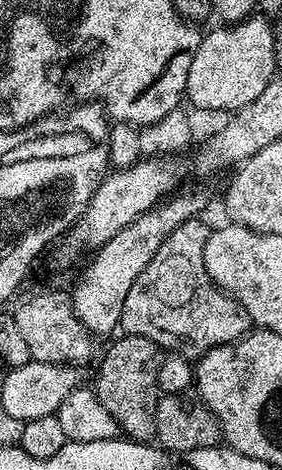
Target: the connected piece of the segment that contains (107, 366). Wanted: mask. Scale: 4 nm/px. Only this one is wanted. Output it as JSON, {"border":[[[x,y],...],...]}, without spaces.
{"border":[[[122,335],[119,338],[119,341],[107,347],[92,388],[100,403],[104,403],[105,410],[110,412],[112,419],[116,419],[119,430],[129,440],[150,443],[156,438],[156,407],[160,396],[156,371],[160,350],[147,337]]]}

